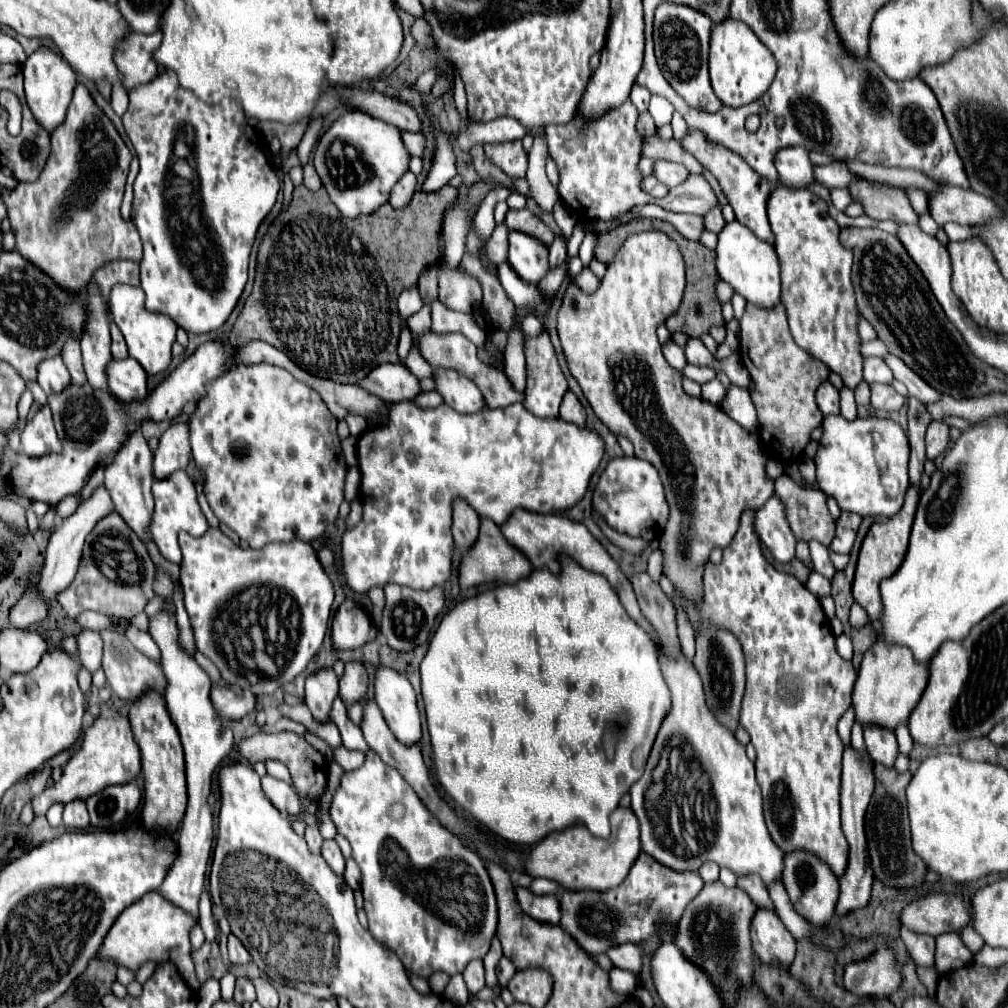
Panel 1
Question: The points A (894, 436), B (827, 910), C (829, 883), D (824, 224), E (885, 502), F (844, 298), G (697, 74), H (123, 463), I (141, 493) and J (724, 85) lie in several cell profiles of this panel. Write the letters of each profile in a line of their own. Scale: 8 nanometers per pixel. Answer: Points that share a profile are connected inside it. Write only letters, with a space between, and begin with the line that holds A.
A E
B C
D F
G
H I
J

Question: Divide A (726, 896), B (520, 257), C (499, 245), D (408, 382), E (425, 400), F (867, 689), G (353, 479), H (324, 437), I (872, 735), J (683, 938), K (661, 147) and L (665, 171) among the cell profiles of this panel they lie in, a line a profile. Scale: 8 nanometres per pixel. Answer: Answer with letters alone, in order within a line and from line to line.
A J
B
C
D
E
F
G
H
I
K
L

